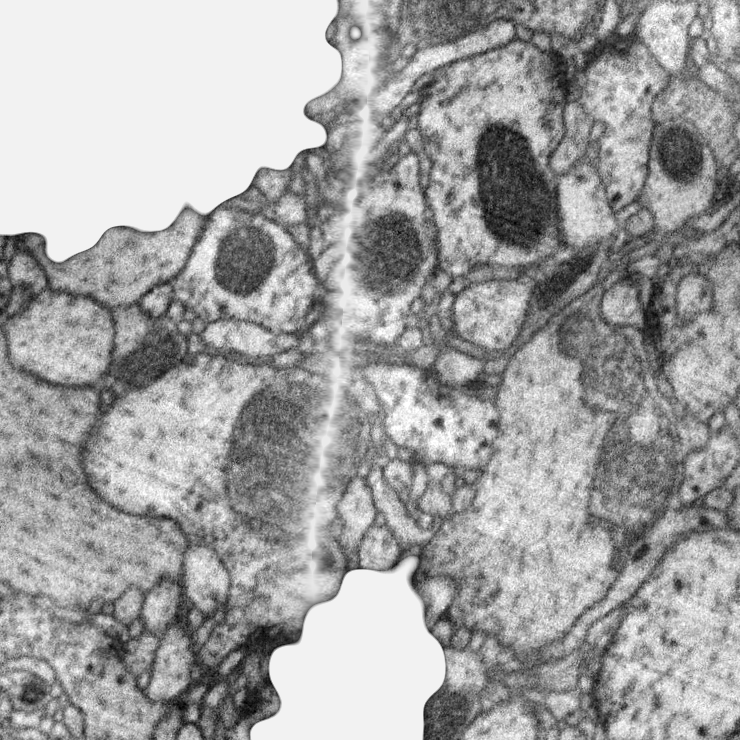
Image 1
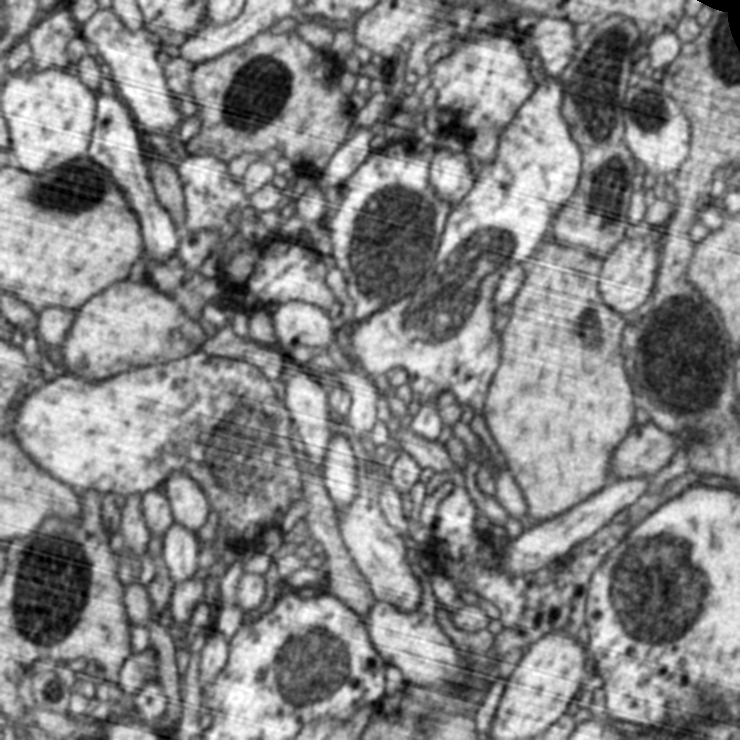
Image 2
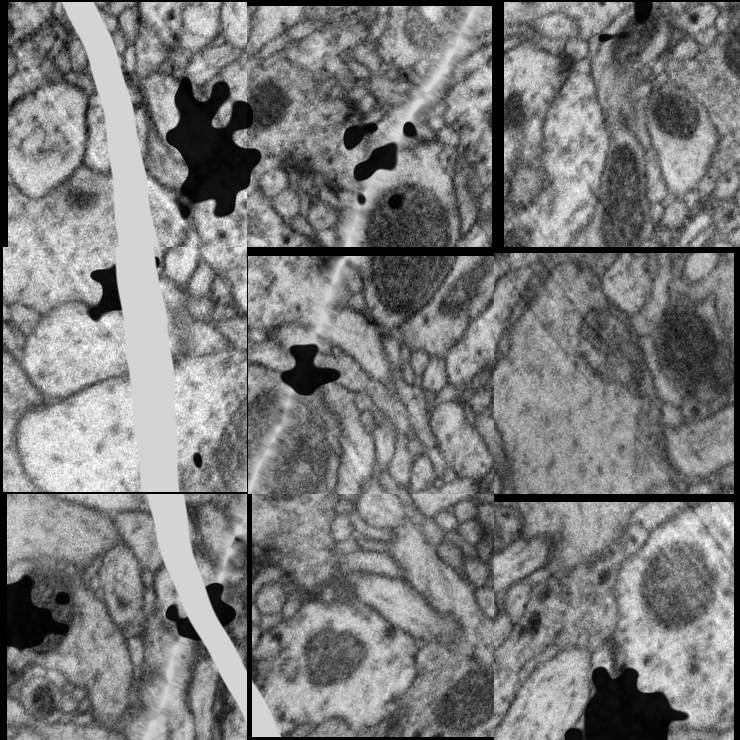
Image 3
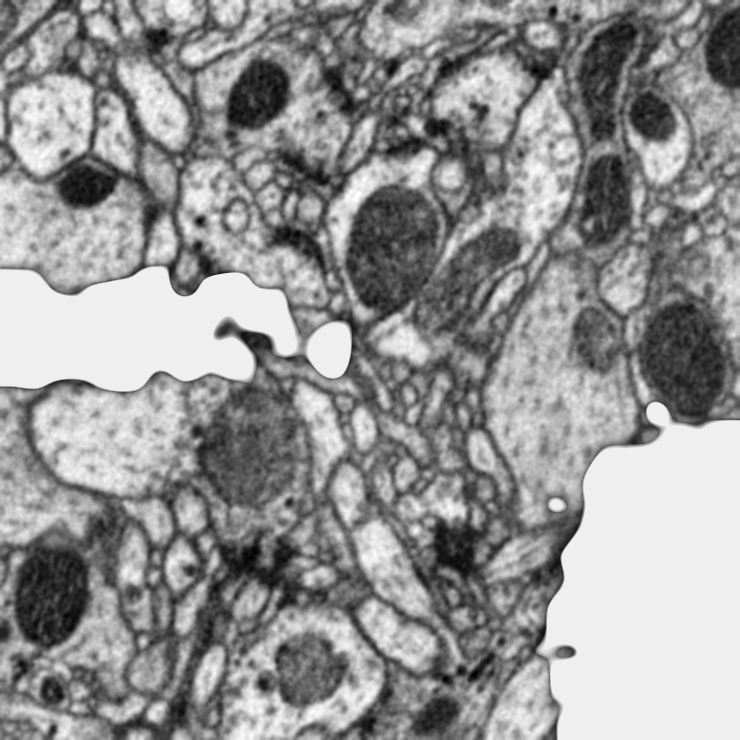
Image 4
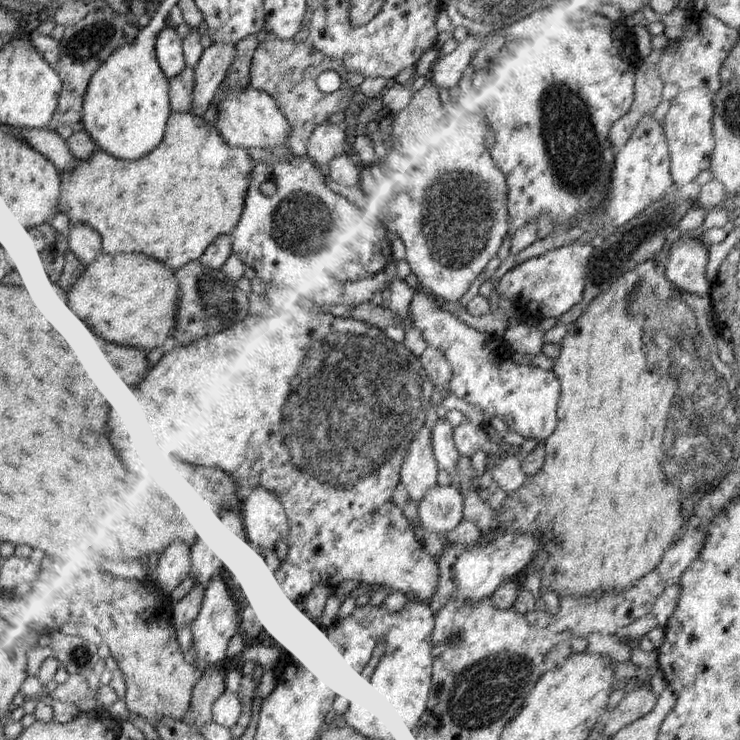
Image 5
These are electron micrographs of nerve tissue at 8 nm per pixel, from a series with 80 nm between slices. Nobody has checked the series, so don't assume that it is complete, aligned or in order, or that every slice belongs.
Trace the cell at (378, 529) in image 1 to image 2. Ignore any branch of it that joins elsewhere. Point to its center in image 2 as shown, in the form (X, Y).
(340, 476)

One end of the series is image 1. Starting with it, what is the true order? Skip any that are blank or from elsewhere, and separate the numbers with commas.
1, 5, 3, 4, 2

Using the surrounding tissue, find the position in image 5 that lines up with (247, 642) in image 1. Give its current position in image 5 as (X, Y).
(311, 592)

